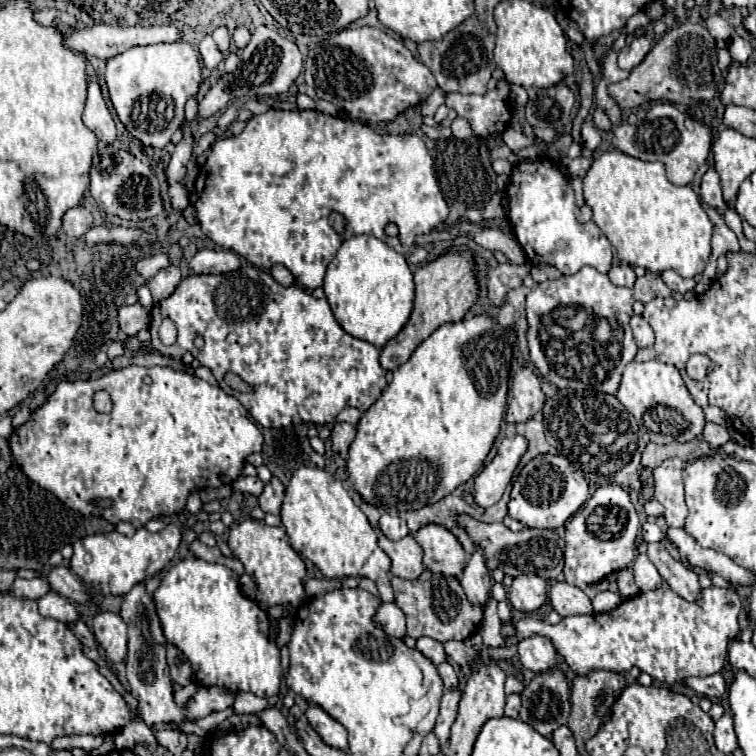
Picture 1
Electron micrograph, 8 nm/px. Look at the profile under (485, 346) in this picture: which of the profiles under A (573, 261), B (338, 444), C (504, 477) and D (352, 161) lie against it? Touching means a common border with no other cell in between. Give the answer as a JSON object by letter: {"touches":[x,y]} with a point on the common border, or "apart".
{"A":"apart","B":{"touches":[351,443]},"C":{"touches":[486,461]},"D":"apart"}

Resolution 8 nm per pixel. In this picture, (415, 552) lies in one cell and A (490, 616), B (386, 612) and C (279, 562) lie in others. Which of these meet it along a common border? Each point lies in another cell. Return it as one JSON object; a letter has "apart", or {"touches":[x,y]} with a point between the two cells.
{"A":"apart","B":"apart","C":"apart"}

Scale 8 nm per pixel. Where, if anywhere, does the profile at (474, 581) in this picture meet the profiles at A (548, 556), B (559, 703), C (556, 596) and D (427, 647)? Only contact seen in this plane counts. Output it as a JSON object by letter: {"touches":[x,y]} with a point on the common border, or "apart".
{"A":{"touches":[482,558]},"B":"apart","C":"apart","D":"apart"}

